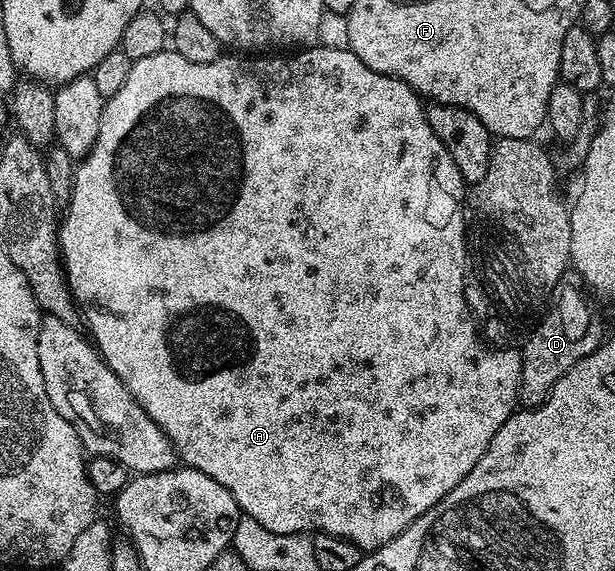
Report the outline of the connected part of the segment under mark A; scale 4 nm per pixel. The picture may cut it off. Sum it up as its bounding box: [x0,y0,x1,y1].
[58,44,522,551]

